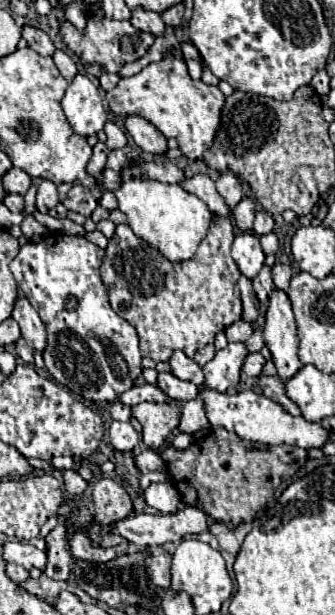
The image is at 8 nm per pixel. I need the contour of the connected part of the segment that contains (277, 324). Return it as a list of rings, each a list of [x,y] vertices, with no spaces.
[[[283,291],[271,293],[271,303],[265,315],[265,345],[273,355],[273,363],[277,367],[277,377],[281,381],[289,381],[303,363],[299,361],[299,337],[295,327],[295,317],[291,311],[291,303]]]

